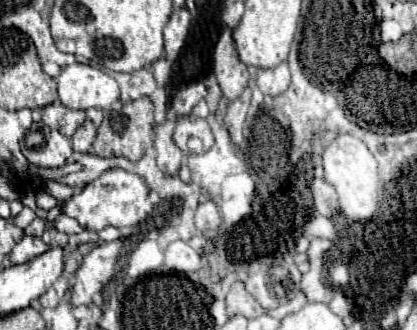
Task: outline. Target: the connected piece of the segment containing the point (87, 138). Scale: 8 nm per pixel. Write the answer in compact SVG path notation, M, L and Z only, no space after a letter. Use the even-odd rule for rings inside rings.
M86 119L84 125L72 135L72 143L74 143L74 151L80 151L80 153L86 153L92 149L92 143L94 143L94 137L98 133L98 127Z

